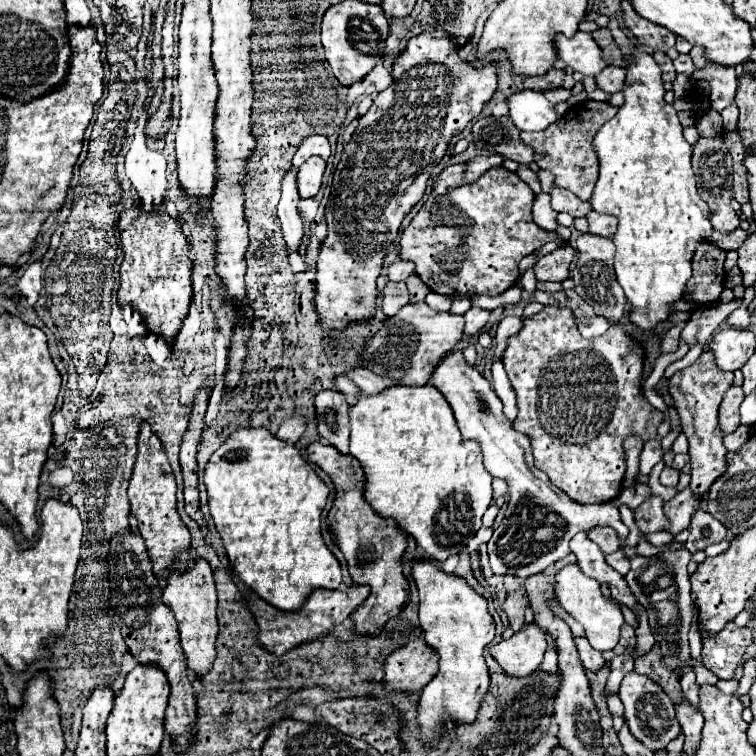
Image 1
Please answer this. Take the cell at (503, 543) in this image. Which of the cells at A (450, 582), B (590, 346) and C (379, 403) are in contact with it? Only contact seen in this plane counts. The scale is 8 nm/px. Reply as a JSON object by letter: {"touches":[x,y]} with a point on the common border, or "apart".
{"A":"apart","B":{"touches":[548,476]},"C":{"touches":[460,430]}}

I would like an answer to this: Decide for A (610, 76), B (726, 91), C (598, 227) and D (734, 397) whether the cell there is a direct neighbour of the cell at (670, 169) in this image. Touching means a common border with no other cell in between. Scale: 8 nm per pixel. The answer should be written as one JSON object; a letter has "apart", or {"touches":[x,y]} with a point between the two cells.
{"A":{"touches":[625,78]},"B":"apart","C":{"touches":[612,215]},"D":"apart"}

